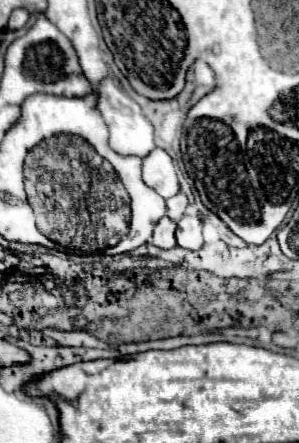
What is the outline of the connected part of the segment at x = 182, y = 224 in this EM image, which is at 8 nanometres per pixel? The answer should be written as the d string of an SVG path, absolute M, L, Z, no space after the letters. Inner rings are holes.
M185 215L177 221L177 245L187 249L203 247L203 221L199 215Z

